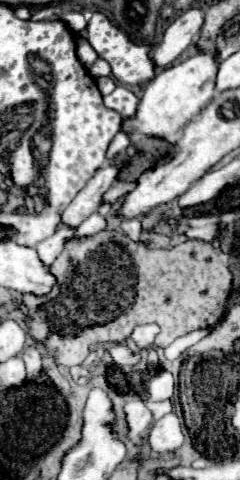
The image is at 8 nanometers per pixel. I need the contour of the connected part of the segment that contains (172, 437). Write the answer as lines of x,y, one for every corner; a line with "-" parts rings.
166,414
156,422
156,426
150,432
150,448
158,454
174,452
184,442
182,424
174,414

